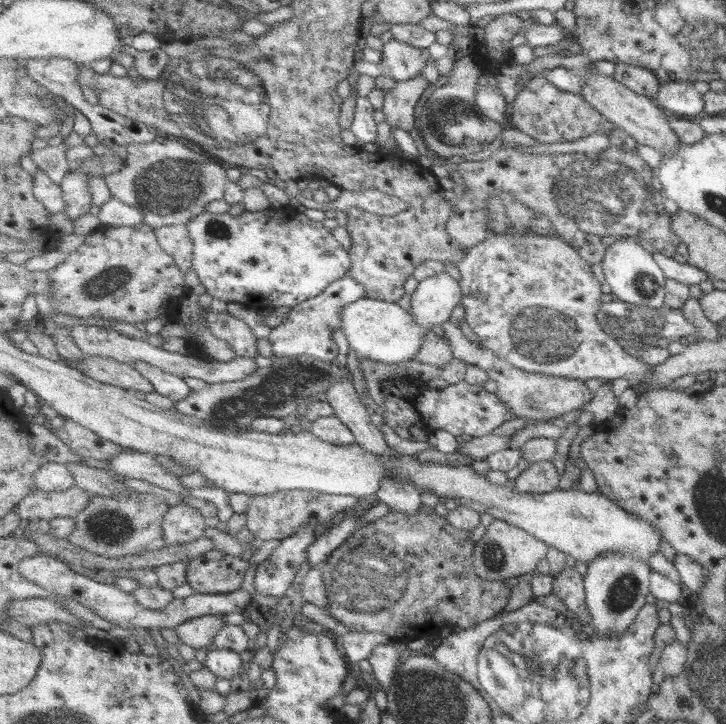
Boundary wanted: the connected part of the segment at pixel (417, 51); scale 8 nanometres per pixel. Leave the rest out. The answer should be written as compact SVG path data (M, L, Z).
M393 38L384 45L383 49L384 60L380 64L375 62L368 62L367 60L361 60L356 66L353 66L351 74L358 74L358 77L368 74L368 76L385 76L396 80L397 83L404 80L412 80L421 74L421 70L425 67L426 61L431 57L427 48L416 48L407 42Z

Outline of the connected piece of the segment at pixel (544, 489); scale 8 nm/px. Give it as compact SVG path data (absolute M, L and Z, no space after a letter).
M551 461L530 463L516 480L521 491L546 494L560 489L561 477Z

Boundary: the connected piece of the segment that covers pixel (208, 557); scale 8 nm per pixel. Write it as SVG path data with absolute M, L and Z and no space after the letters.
M216 549L189 560L189 584L196 593L223 594L242 589L250 562L237 555Z

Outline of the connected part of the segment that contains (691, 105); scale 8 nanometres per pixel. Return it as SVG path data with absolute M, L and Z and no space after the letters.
M663 82L656 94L659 107L665 113L681 118L702 116L702 98L690 82Z

